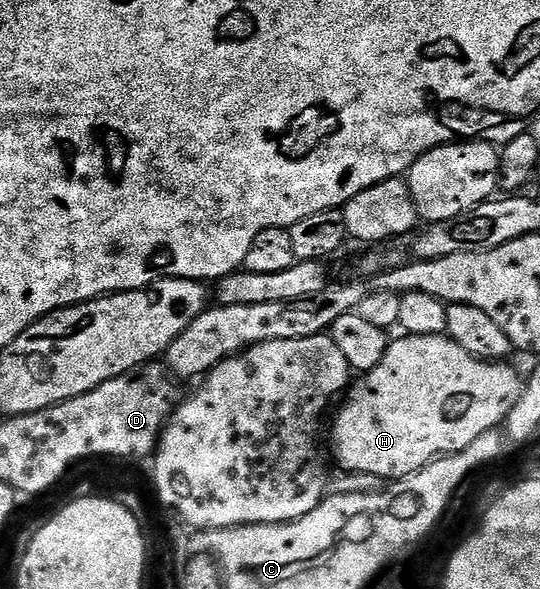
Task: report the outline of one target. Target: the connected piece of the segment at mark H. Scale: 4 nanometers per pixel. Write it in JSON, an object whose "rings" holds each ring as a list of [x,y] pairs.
{"rings":[[[409,334],[399,335],[399,340],[391,339],[386,345],[384,358],[372,370],[361,373],[349,385],[345,393],[342,405],[339,403],[338,417],[334,420],[334,456],[341,467],[347,471],[360,471],[364,474],[376,474],[383,476],[388,482],[401,480],[404,476],[410,476],[418,472],[424,465],[429,464],[431,460],[436,460],[440,456],[448,456],[451,452],[464,450],[476,438],[480,438],[485,432],[493,432],[505,421],[506,415],[512,410],[512,406],[518,401],[518,396],[522,392],[524,383],[523,377],[518,377],[518,372],[514,368],[509,368],[506,362],[491,362],[489,360],[478,360],[468,350],[464,350],[456,341],[451,340],[449,336],[412,336]]]}

